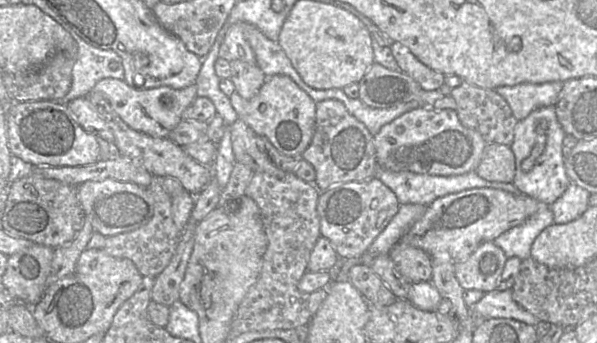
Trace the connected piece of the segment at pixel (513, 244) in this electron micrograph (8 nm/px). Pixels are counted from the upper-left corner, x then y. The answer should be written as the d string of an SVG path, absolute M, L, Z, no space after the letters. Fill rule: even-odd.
M540 202L534 215L521 225L502 233L493 243L503 250L507 258L524 260L531 257L531 247L537 236L552 224L554 218L550 206Z

